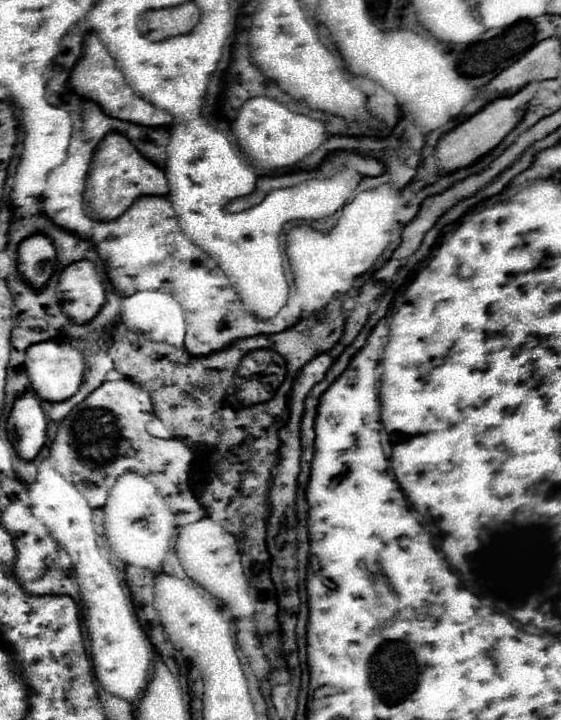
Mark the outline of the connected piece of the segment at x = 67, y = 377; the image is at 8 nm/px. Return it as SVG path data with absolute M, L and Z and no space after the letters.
M53 339L47 343L37 343L27 349L25 357L25 371L29 375L29 389L43 401L65 401L73 397L83 383L85 363L83 355L67 341L67 339Z

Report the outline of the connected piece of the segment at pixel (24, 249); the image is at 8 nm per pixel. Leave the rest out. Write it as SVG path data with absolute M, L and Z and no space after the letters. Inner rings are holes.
M33 235L19 245L19 273L29 287L45 287L55 267L55 247L45 235Z

